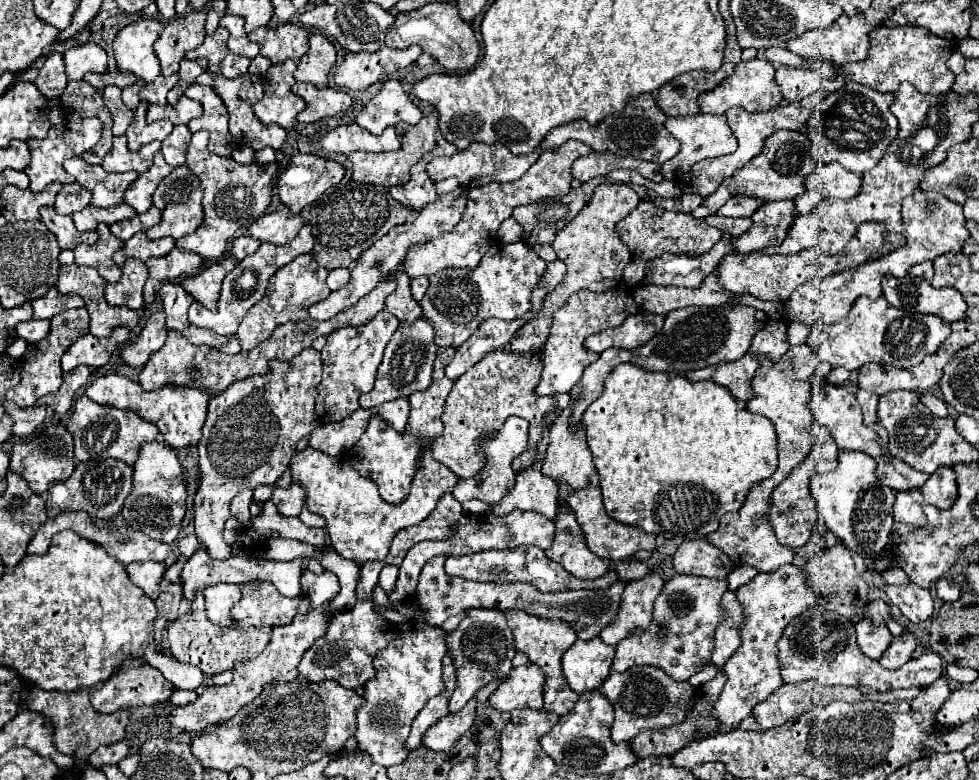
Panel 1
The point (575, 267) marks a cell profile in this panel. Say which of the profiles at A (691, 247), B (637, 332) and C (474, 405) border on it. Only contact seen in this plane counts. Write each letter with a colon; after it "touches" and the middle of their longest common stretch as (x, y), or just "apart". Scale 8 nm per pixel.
A: touches (617, 233)
B: apart
C: touches (524, 354)

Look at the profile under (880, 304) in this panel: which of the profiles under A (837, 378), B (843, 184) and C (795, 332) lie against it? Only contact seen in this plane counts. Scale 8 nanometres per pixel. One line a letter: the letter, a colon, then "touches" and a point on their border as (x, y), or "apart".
A: touches (842, 367)
B: apart
C: touches (809, 333)

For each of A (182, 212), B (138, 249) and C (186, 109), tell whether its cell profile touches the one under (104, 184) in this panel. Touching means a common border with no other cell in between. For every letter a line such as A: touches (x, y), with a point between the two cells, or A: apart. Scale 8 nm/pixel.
A: apart
B: apart
C: apart

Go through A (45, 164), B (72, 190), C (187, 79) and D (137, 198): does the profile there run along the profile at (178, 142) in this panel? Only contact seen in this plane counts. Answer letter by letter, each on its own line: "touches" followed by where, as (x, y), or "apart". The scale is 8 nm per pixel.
A: apart
B: apart
C: apart
D: touches (165, 160)

